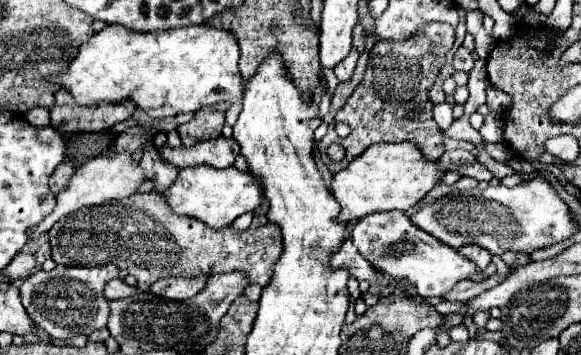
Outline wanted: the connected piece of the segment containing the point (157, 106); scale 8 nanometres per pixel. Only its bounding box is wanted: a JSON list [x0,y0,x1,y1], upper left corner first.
[46,25,244,127]

